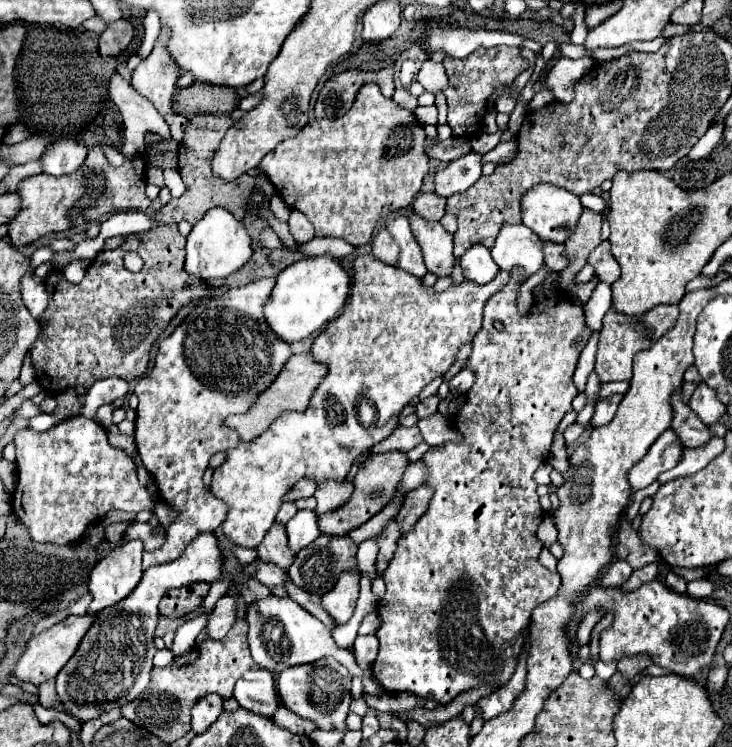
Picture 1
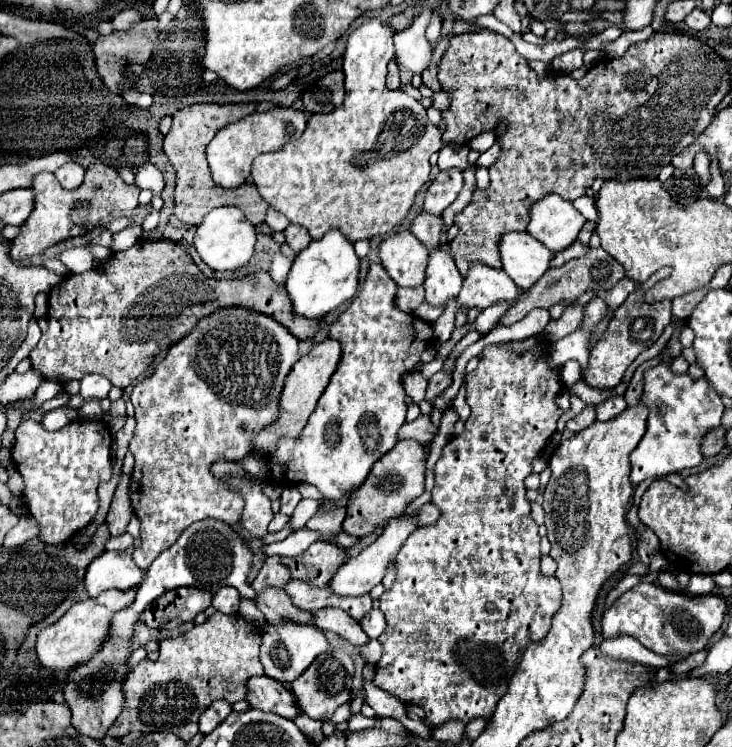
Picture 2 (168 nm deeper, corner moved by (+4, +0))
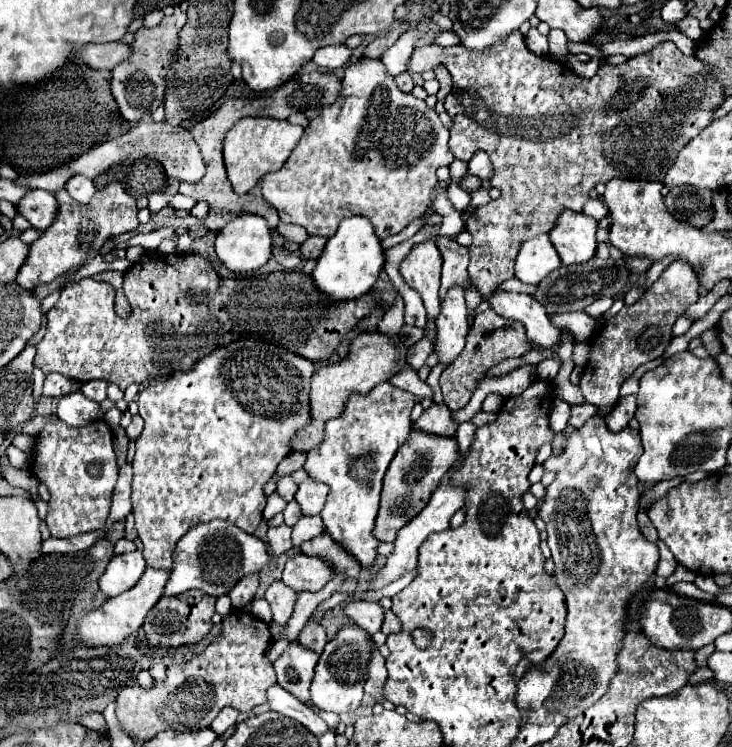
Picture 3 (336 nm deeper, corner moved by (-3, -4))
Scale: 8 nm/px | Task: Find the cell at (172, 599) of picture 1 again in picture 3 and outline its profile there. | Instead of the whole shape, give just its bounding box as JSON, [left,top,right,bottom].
[143,591,215,649]

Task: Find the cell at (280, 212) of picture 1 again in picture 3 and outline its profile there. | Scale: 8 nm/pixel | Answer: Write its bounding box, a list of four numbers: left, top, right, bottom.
[277,223,309,245]

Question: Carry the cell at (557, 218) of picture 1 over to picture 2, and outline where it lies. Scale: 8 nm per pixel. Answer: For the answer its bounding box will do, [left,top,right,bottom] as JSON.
[528,195,586,251]

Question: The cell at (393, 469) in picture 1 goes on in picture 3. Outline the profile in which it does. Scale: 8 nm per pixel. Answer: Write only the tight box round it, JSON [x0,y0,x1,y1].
[375,429,461,541]

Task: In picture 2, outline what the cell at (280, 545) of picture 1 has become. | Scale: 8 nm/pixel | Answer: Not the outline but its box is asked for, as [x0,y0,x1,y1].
[252,555,290,591]

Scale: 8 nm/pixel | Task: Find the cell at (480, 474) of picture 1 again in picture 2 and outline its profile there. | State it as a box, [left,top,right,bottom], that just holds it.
[374,341,564,727]

